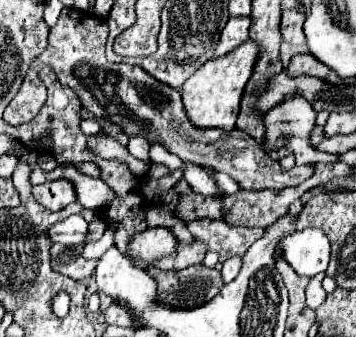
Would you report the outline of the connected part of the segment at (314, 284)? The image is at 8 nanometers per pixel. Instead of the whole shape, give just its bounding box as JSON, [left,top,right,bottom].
[306,272,327,310]

